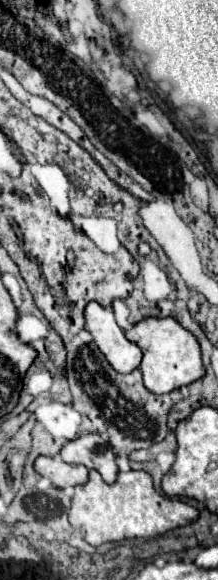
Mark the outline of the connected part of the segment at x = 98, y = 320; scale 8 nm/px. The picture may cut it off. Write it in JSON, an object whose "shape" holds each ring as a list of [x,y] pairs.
{"shape":[[[91,301],[85,307],[85,327],[93,335],[97,347],[107,357],[111,367],[119,373],[131,373],[141,365],[141,349],[133,341],[127,341],[123,329],[117,325],[113,309],[101,307]]]}

